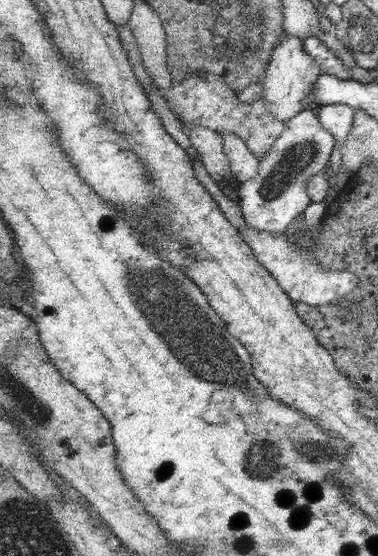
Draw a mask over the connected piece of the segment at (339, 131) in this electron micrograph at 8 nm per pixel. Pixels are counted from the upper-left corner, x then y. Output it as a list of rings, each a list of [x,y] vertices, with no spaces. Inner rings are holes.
[[[328,104],[316,108],[319,120],[324,129],[327,129],[339,141],[340,145],[346,141],[354,121],[354,108],[344,104]]]

